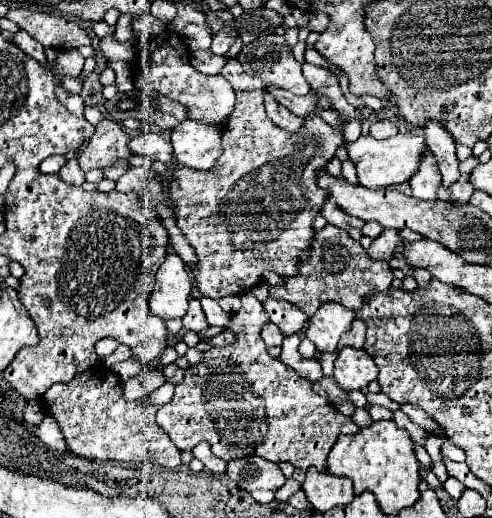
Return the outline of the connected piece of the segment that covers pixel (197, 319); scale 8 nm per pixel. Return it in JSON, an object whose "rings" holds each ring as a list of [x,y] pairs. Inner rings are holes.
{"rings":[[[190,298],[190,308],[186,312],[186,316],[182,318],[182,324],[186,330],[192,330],[192,332],[202,332],[208,328],[208,322],[206,322],[206,316],[202,312],[202,306],[196,298]]]}

